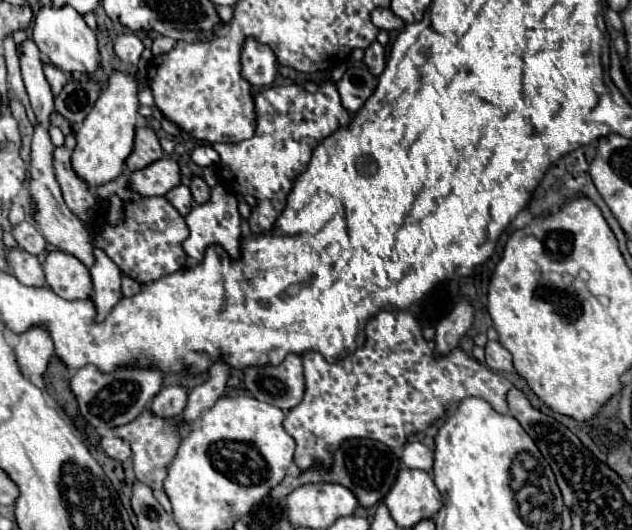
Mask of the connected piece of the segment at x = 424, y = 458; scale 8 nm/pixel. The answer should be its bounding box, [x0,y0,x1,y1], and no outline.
[400,441,432,473]

